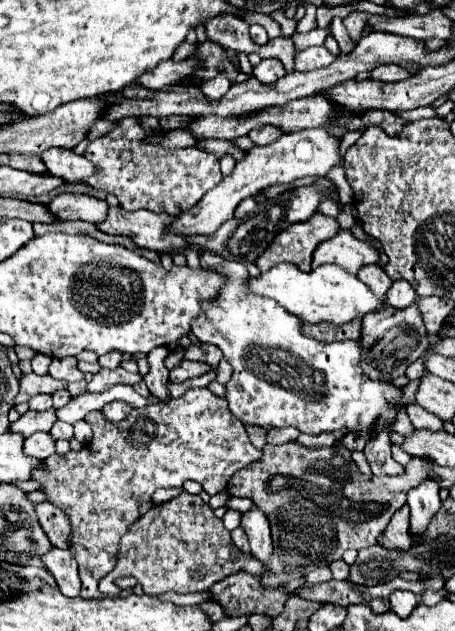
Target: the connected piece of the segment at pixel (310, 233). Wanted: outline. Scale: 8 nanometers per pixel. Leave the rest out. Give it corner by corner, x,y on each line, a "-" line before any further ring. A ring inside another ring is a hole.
314,213
310,221
290,225
290,229
284,229
282,233
278,233
272,245
256,259
256,265
260,267
260,271
266,271
276,263
288,261
298,265
300,269
310,271
312,253
318,247
318,243
334,237
338,231
340,227
334,217

